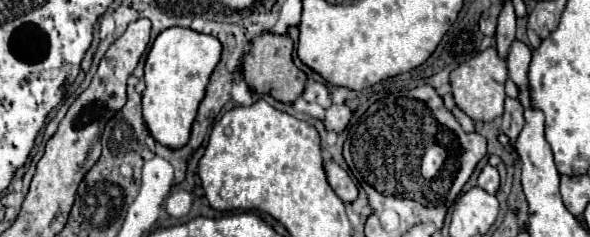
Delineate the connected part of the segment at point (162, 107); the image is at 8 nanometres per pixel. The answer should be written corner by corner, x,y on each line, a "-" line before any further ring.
188,27
164,29
154,39
154,43
150,47
150,53
146,57
146,65
144,65
144,83
146,83
146,89
142,93
142,111
144,111
146,127
148,127
150,135
158,143
162,143
166,147
174,147
174,149
186,145
186,141
190,137
192,121
194,121
196,111
198,111
198,103
204,97
204,89
208,85
210,73
214,71
214,67
220,61
220,53
222,53
222,45
220,45
220,41
216,37
198,33
198,31
188,29

